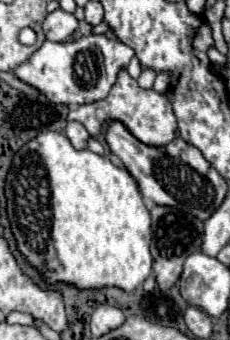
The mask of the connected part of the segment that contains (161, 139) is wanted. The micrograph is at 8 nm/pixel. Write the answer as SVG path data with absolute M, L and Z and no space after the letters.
M120 69L116 83L112 85L106 99L86 103L86 105L78 105L78 107L68 111L68 121L80 121L88 129L90 137L94 137L94 139L104 133L108 119L120 121L140 143L150 145L150 147L168 145L176 137L176 129L178 129L170 97L166 93L158 93L154 89L142 89L136 83L136 79L130 77L130 73L126 69Z

